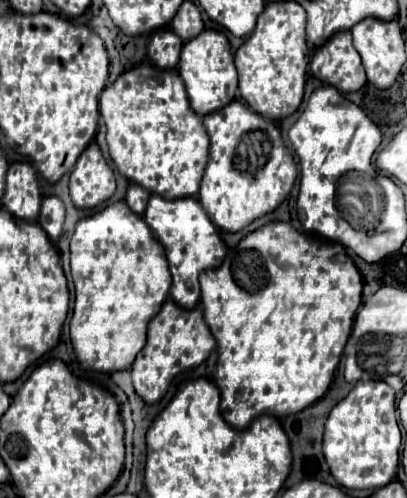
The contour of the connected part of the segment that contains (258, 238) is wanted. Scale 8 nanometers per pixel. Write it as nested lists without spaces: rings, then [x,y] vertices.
[[[273,221],[263,225],[261,229],[249,233],[241,245],[237,245],[231,253],[227,253],[227,259],[223,261],[223,265],[219,269],[209,269],[203,271],[199,277],[201,283],[201,305],[203,305],[203,315],[205,321],[213,333],[213,337],[217,339],[217,353],[219,353],[219,363],[217,363],[217,375],[215,375],[215,385],[221,391],[221,415],[225,417],[225,421],[235,427],[235,429],[247,429],[259,415],[273,415],[273,417],[287,417],[293,413],[303,411],[305,407],[313,405],[315,401],[319,401],[325,391],[329,389],[335,369],[341,361],[345,343],[349,339],[351,327],[353,327],[353,319],[355,319],[355,311],[361,303],[361,291],[363,291],[363,279],[359,275],[359,271],[355,269],[353,261],[347,257],[345,249],[339,243],[329,243],[325,239],[319,237],[311,237],[311,235],[301,235],[297,229],[293,229],[289,223],[281,223],[281,221]]]

